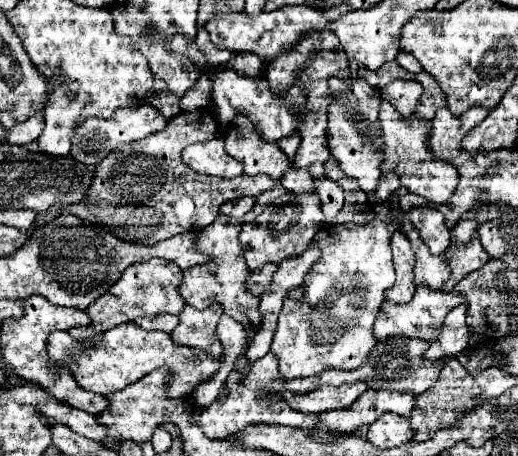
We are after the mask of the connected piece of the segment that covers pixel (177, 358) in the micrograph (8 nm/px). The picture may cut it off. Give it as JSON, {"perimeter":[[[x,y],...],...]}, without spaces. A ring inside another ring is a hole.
{"perimeter":[[[122,323],[106,331],[100,337],[100,343],[96,343],[96,347],[90,347],[88,351],[74,355],[68,367],[82,389],[106,397],[114,391],[122,391],[124,387],[136,383],[138,379],[142,379],[156,367],[168,365],[172,369],[168,397],[176,399],[176,397],[184,397],[192,393],[202,383],[202,379],[212,377],[220,369],[222,361],[224,361],[224,353],[220,359],[212,359],[210,355],[204,355],[204,351],[196,351],[196,347],[174,345],[170,335],[162,331],[144,331],[136,323]]]}

